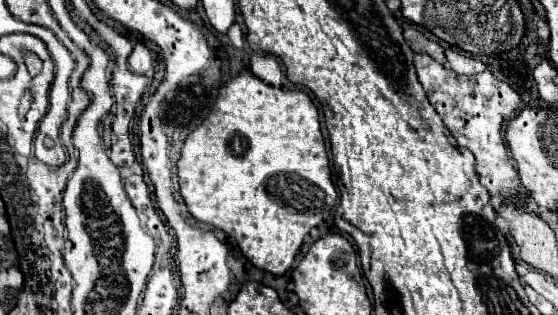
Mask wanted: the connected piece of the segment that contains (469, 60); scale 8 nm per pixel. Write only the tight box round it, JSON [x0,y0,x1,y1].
[446,48,486,74]

